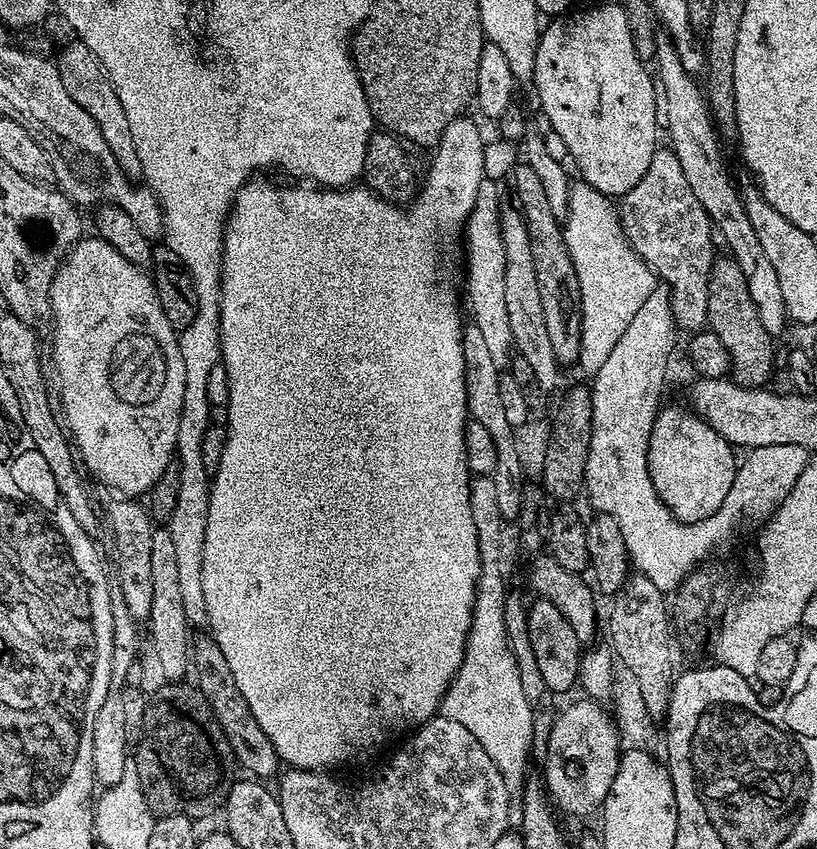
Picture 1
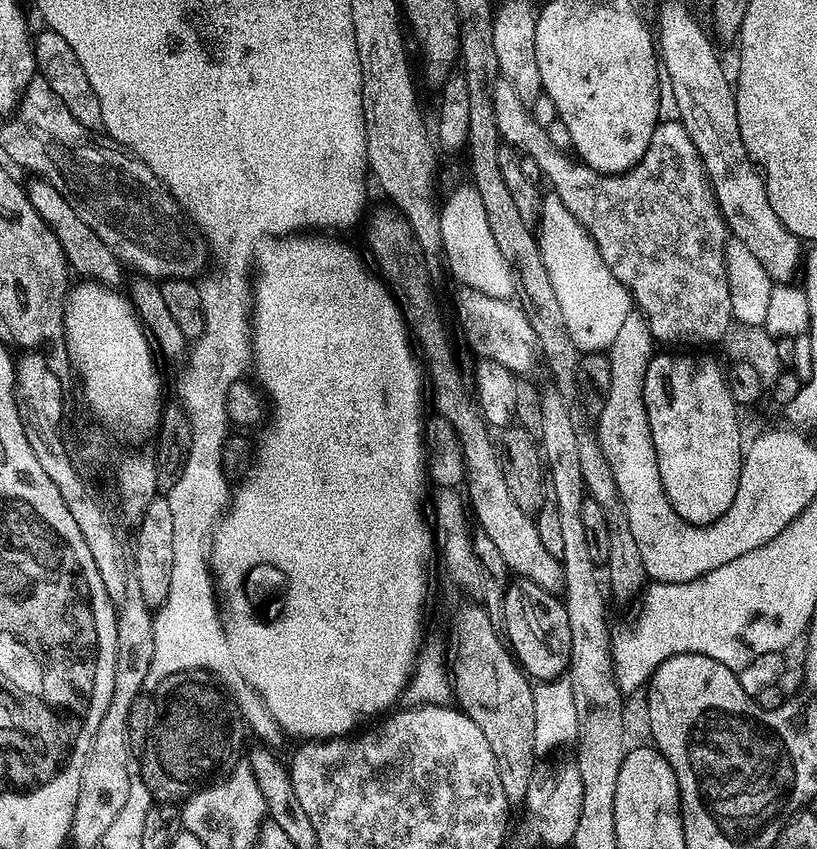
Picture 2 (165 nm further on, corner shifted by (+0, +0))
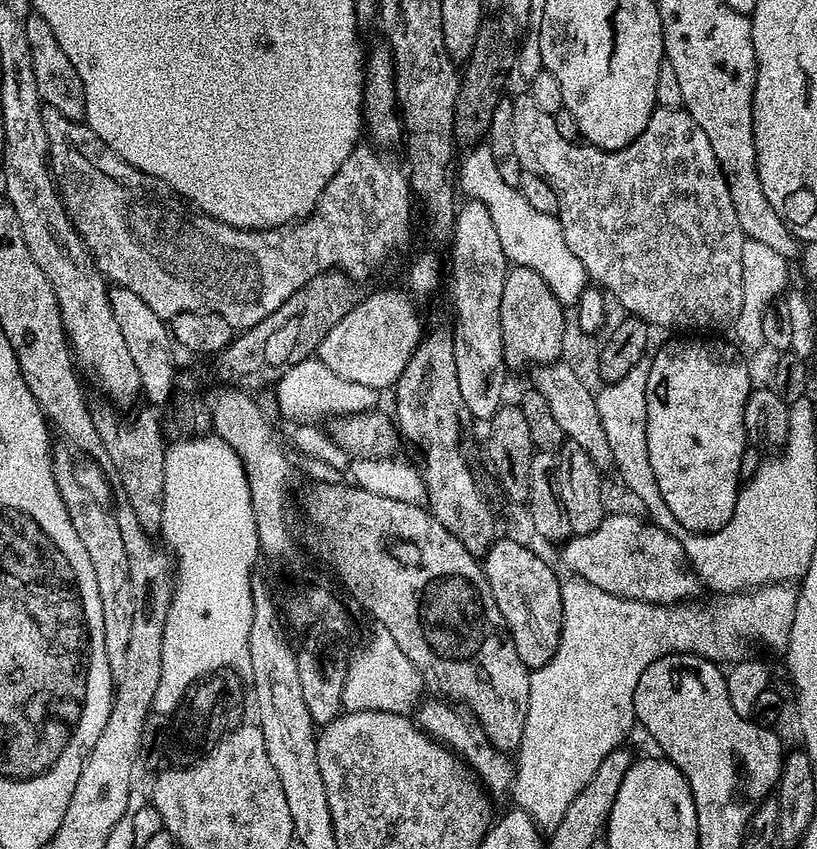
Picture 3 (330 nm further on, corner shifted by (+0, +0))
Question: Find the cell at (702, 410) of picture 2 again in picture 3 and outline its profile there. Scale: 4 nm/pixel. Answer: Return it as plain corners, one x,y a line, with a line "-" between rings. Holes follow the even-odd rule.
676,338
680,340
672,340
669,344
664,344
657,350
656,356
651,357
652,365
650,366
650,378
646,378
646,446
650,450
650,466
654,470
654,478
658,481
658,491
662,493
662,502
666,502
666,506
670,506
670,514
674,514
674,518
688,532
703,534
706,532
717,532
722,530
722,526
726,526
726,522
730,522
730,518
734,514
734,506
736,505
736,495
739,494
742,487
742,479
739,476
739,463
742,459
743,448
746,445
746,437
744,434
744,407
746,406
746,398
752,393
753,384
747,374
747,366
745,357
740,352
741,349
735,343
727,344
724,340
716,340
720,338

